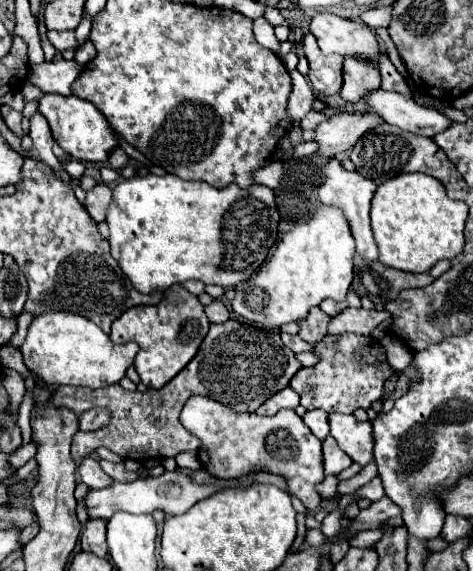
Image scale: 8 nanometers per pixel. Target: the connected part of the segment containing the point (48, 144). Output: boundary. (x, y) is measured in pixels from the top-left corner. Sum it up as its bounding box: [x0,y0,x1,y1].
[28,111,60,171]

